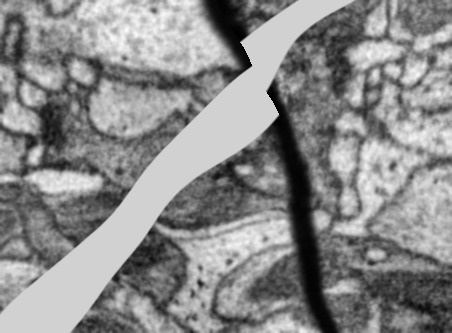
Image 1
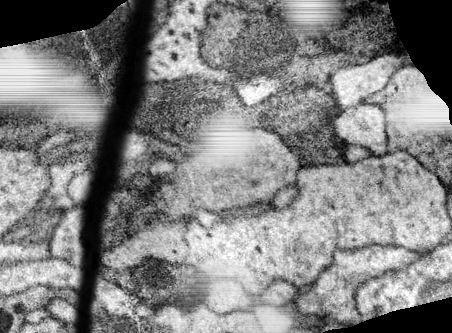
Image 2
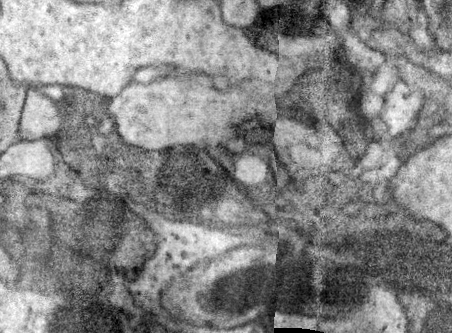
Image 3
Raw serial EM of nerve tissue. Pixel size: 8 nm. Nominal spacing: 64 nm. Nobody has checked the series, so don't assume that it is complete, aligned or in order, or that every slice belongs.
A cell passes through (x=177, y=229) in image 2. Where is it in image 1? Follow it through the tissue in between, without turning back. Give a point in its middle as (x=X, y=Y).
(x=166, y=29)

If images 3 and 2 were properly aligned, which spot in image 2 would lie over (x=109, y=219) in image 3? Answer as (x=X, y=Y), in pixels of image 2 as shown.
(x=260, y=51)

